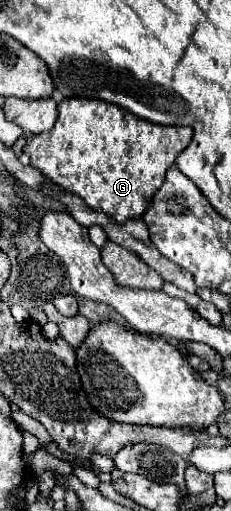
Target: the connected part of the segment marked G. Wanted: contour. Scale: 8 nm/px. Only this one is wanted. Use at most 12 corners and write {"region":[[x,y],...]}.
{"region":[[63,99],[31,165],[115,221],[139,219],[193,127]]}

